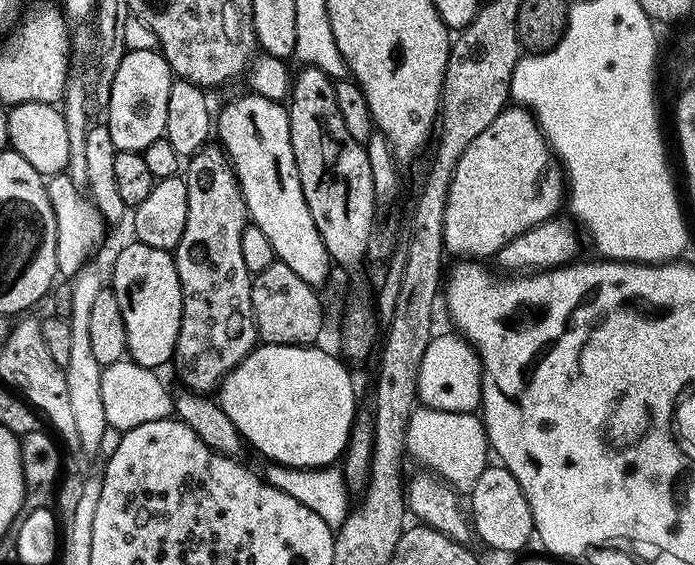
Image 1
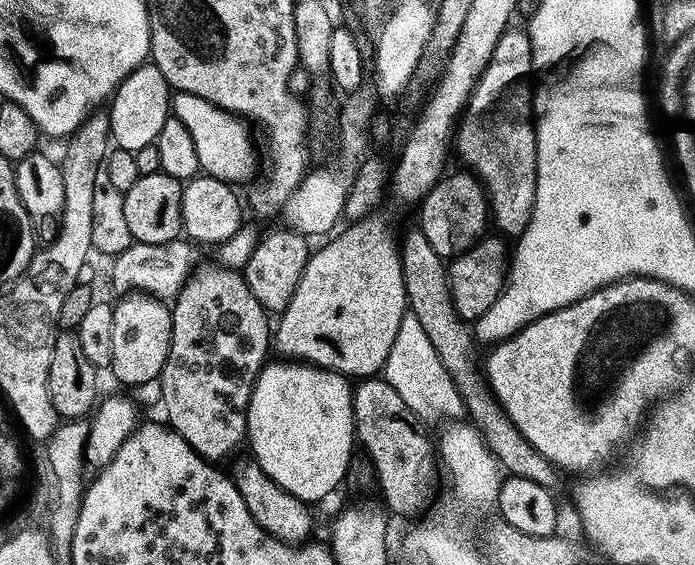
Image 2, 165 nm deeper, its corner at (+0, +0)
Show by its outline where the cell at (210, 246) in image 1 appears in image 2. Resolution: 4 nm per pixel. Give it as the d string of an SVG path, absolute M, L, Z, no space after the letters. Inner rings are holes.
M201 263L188 277L180 293L174 297L174 303L171 305L170 350L164 369L158 377L160 404L168 415L168 427L176 431L203 460L209 462L221 462L220 460L226 459L240 443L245 443L252 384L269 359L268 348L270 352L269 313L265 312L258 298L254 298L250 286L239 271L223 263L215 263Z

